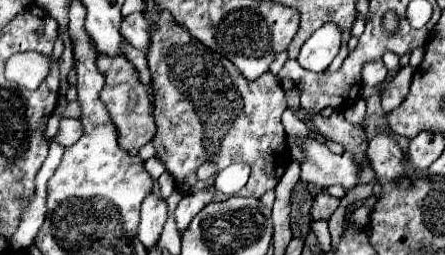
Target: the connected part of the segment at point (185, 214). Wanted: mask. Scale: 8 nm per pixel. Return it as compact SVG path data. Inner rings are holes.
M206 189L204 193L194 193L192 197L182 197L182 201L174 209L176 229L180 233L184 233L186 227L190 225L190 221L196 217L196 213L208 205L206 199L212 199L212 195L214 195L214 189Z

